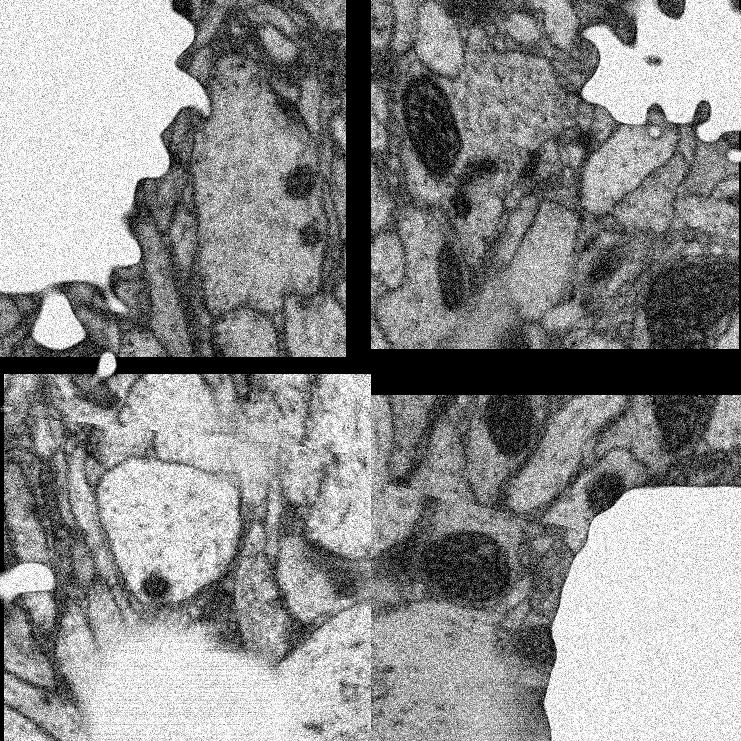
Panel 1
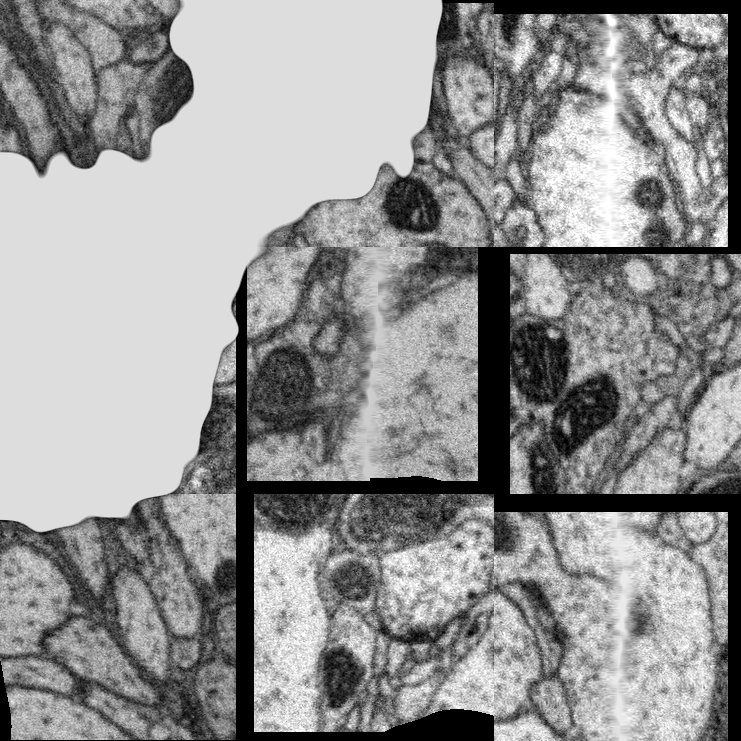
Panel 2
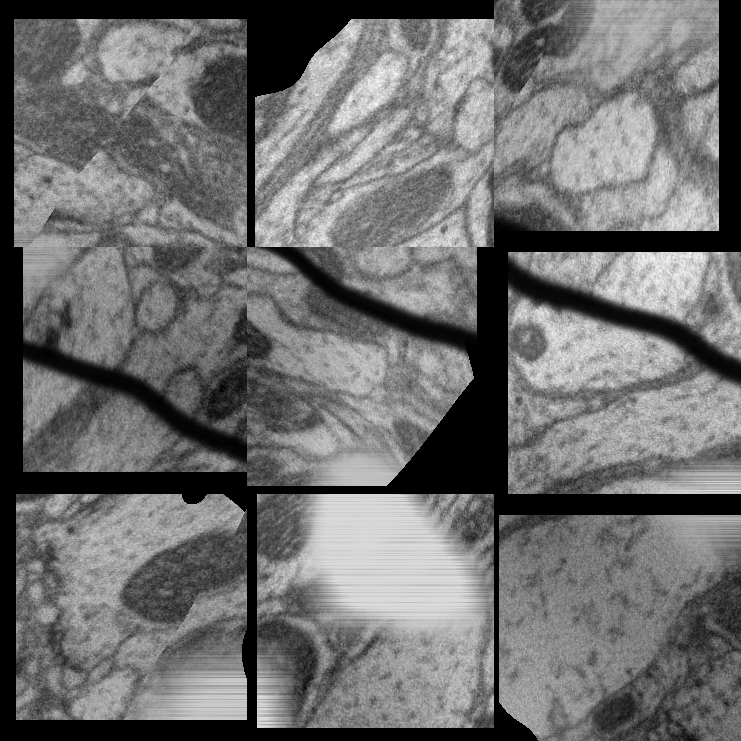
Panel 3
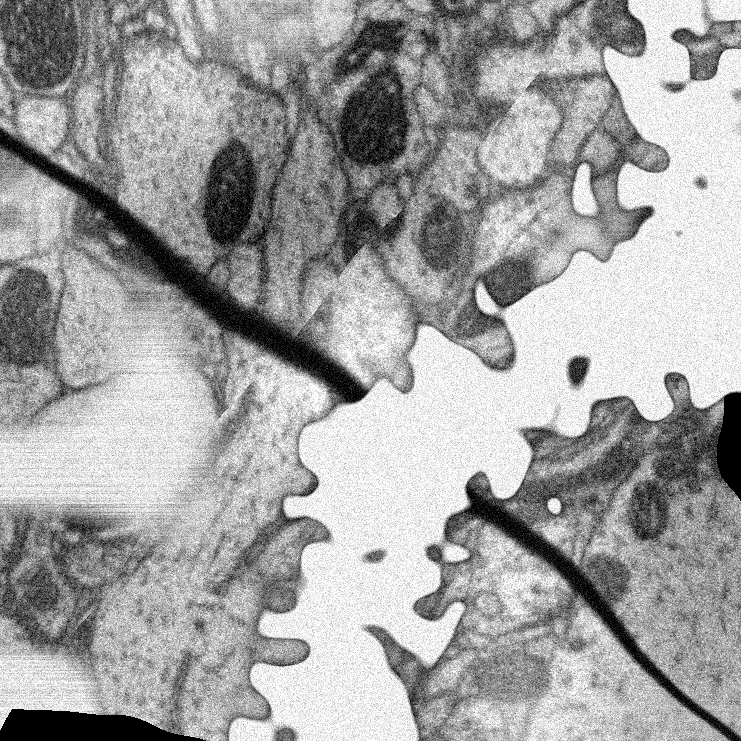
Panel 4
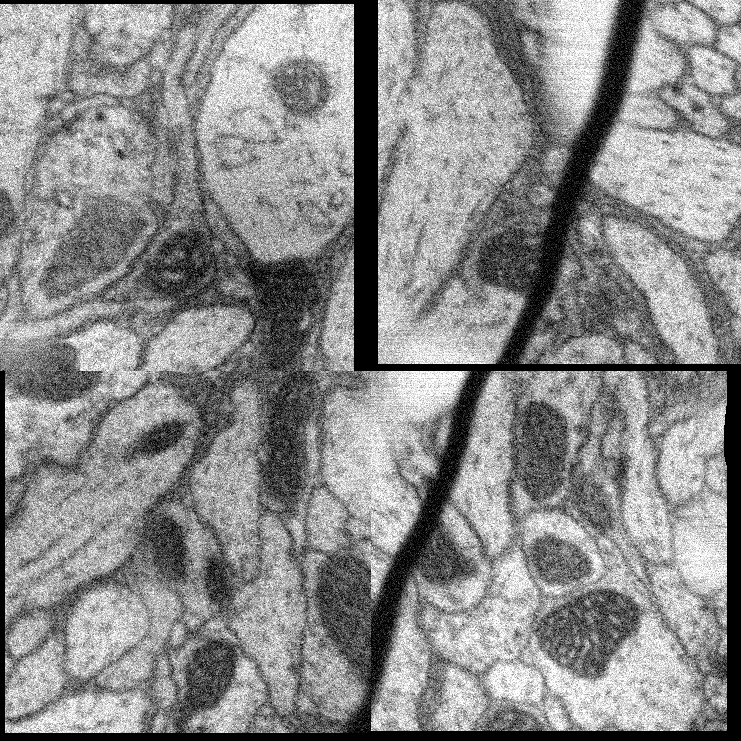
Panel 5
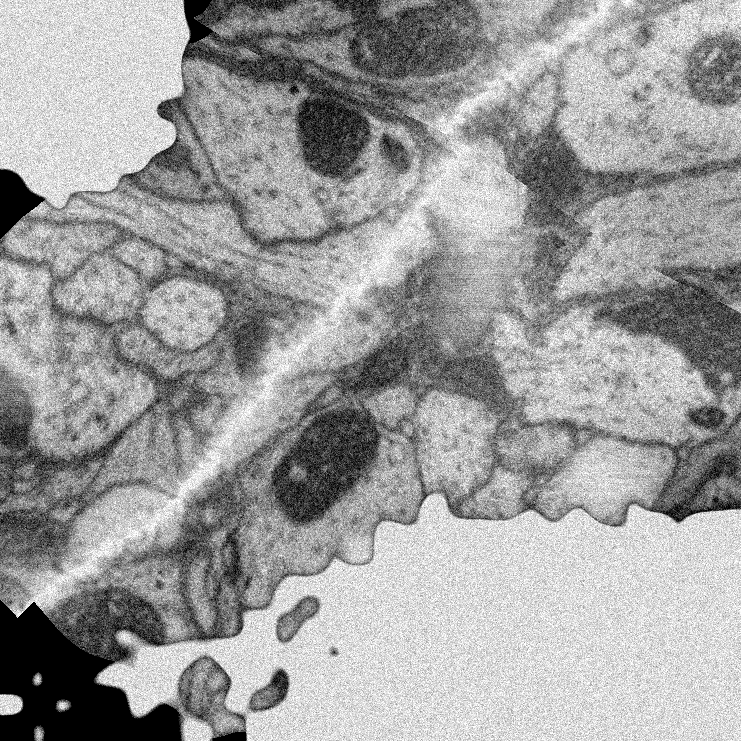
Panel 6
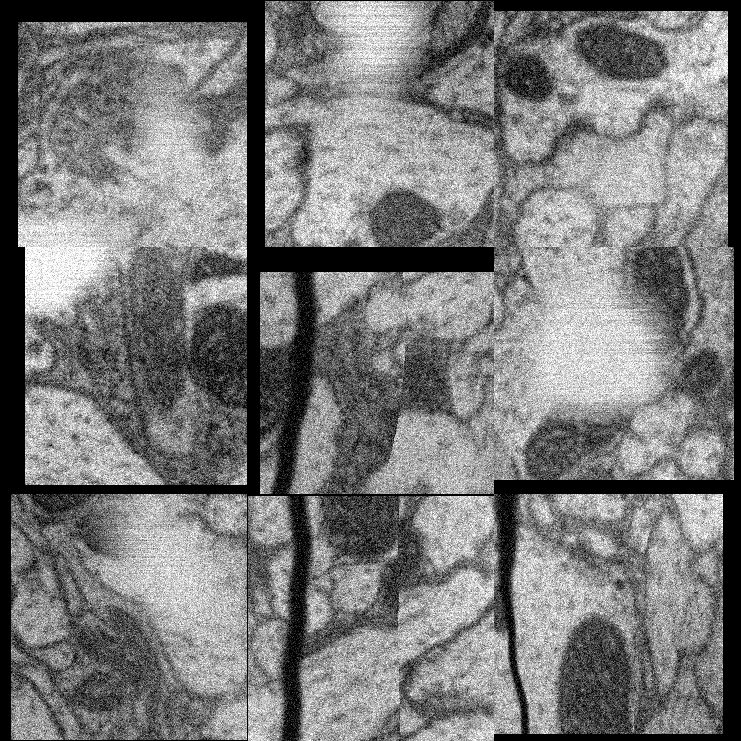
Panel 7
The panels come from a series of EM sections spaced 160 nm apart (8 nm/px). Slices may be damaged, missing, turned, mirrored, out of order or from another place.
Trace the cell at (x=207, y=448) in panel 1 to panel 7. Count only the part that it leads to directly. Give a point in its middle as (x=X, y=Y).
(x=201, y=614)

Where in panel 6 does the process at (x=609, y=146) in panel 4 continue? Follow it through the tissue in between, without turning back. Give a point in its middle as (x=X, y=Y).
(x=149, y=260)

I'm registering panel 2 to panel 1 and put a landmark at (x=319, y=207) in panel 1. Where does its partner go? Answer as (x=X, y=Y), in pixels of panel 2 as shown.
(x=661, y=217)

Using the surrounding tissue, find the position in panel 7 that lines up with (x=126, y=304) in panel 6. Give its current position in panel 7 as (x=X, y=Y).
(x=616, y=194)

